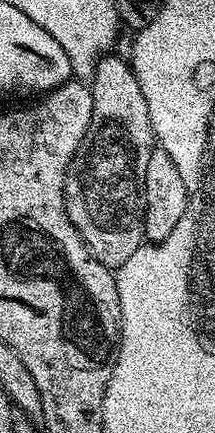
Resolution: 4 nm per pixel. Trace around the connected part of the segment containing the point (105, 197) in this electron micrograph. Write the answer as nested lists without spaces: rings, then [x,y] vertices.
[[[110,52],[97,60],[91,79],[91,124],[71,160],[65,181],[65,207],[71,224],[75,224],[93,258],[110,268],[127,264],[131,252],[143,245],[143,176],[147,176],[147,156],[151,156],[155,145],[143,88],[139,88],[132,65],[115,55]]]

